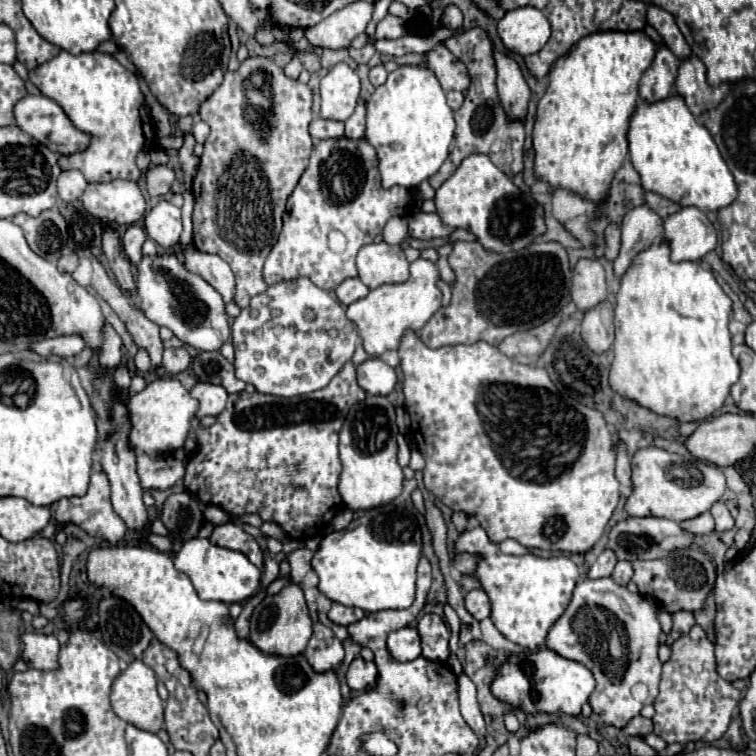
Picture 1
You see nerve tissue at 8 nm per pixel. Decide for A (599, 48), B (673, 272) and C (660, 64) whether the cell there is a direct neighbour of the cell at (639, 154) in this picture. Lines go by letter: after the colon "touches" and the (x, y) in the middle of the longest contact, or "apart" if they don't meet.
A: touches (627, 129)
B: apart
C: touches (657, 99)

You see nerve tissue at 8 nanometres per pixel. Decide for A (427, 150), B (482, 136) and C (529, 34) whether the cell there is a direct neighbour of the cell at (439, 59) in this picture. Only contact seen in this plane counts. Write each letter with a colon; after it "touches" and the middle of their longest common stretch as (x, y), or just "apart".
A: touches (436, 76)
B: touches (461, 62)
C: apart

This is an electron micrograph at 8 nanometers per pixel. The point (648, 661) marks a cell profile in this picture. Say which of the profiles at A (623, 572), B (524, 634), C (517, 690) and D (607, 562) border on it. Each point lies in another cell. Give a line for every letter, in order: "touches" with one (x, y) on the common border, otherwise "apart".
A: touches (616, 582)
B: touches (563, 611)
C: touches (576, 661)
D: touches (597, 578)

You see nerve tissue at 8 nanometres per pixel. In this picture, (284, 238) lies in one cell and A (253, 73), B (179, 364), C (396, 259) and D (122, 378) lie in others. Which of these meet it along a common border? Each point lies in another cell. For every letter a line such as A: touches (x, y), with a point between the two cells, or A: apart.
A: touches (283, 214)
B: apart
C: touches (356, 256)
D: apart

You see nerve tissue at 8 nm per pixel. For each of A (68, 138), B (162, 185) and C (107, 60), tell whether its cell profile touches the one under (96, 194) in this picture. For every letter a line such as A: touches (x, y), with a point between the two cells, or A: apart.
A: apart
B: touches (144, 192)
C: touches (112, 179)

